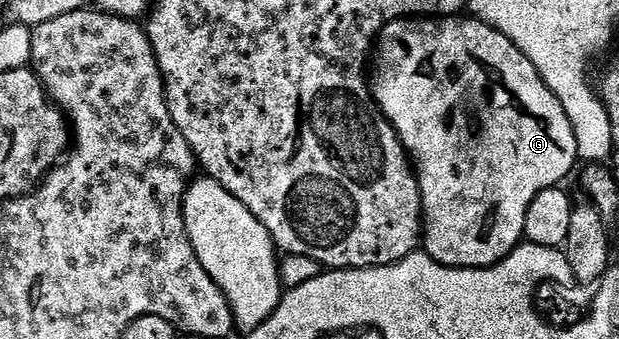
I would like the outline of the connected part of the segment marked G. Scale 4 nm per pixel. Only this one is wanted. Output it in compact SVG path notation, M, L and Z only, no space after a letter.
M410 16L407 18L397 18L391 24L387 24L381 30L381 33L378 34L375 43L375 62L376 58L377 67L374 70L372 67L371 70L371 93L376 109L385 115L385 119L393 125L393 130L399 136L399 140L405 145L405 153L409 155L412 169L417 176L417 183L421 189L424 253L430 254L439 264L455 266L463 270L480 270L502 262L516 246L522 245L525 238L525 217L527 216L527 208L531 208L531 200L535 200L535 196L539 196L539 192L560 187L562 185L561 181L572 172L573 165L578 165L579 159L577 157L577 145L575 144L575 132L571 128L571 120L567 120L567 112L563 112L563 104L559 104L559 100L555 100L551 88L547 88L547 84L543 84L539 72L535 72L535 64L531 64L531 60L527 60L527 56L523 56L523 52L519 52L519 48L515 48L515 44L511 44L511 40L507 40L507 36L503 36L495 28L483 24L478 18L472 16Z

